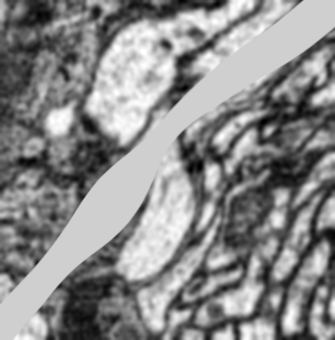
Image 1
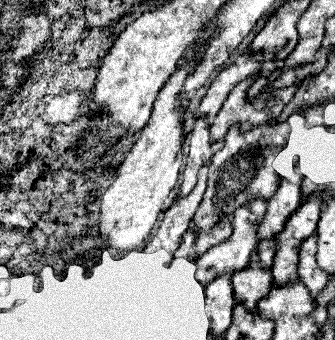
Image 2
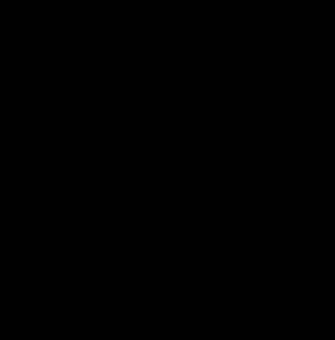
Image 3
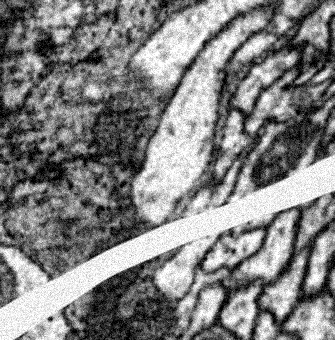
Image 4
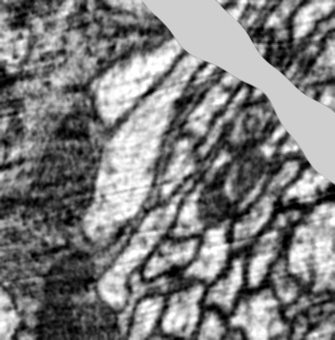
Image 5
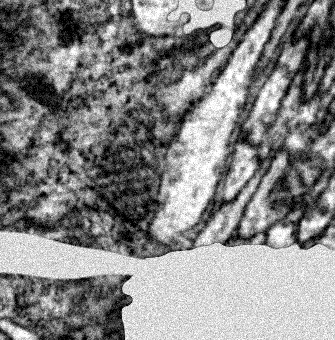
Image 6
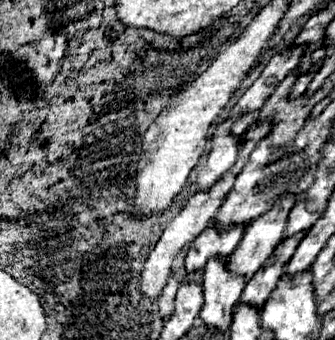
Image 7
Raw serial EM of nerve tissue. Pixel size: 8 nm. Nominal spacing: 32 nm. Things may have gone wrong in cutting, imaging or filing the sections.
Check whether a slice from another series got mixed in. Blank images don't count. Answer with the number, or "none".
none

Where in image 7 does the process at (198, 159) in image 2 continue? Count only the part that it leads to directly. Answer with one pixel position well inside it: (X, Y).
(223, 155)

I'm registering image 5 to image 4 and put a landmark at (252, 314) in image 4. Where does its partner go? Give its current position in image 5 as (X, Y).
(195, 319)

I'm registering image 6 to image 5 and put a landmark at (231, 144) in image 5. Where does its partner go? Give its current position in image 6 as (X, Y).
(284, 152)

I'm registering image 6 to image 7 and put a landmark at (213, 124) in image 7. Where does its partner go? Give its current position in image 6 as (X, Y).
(237, 130)

